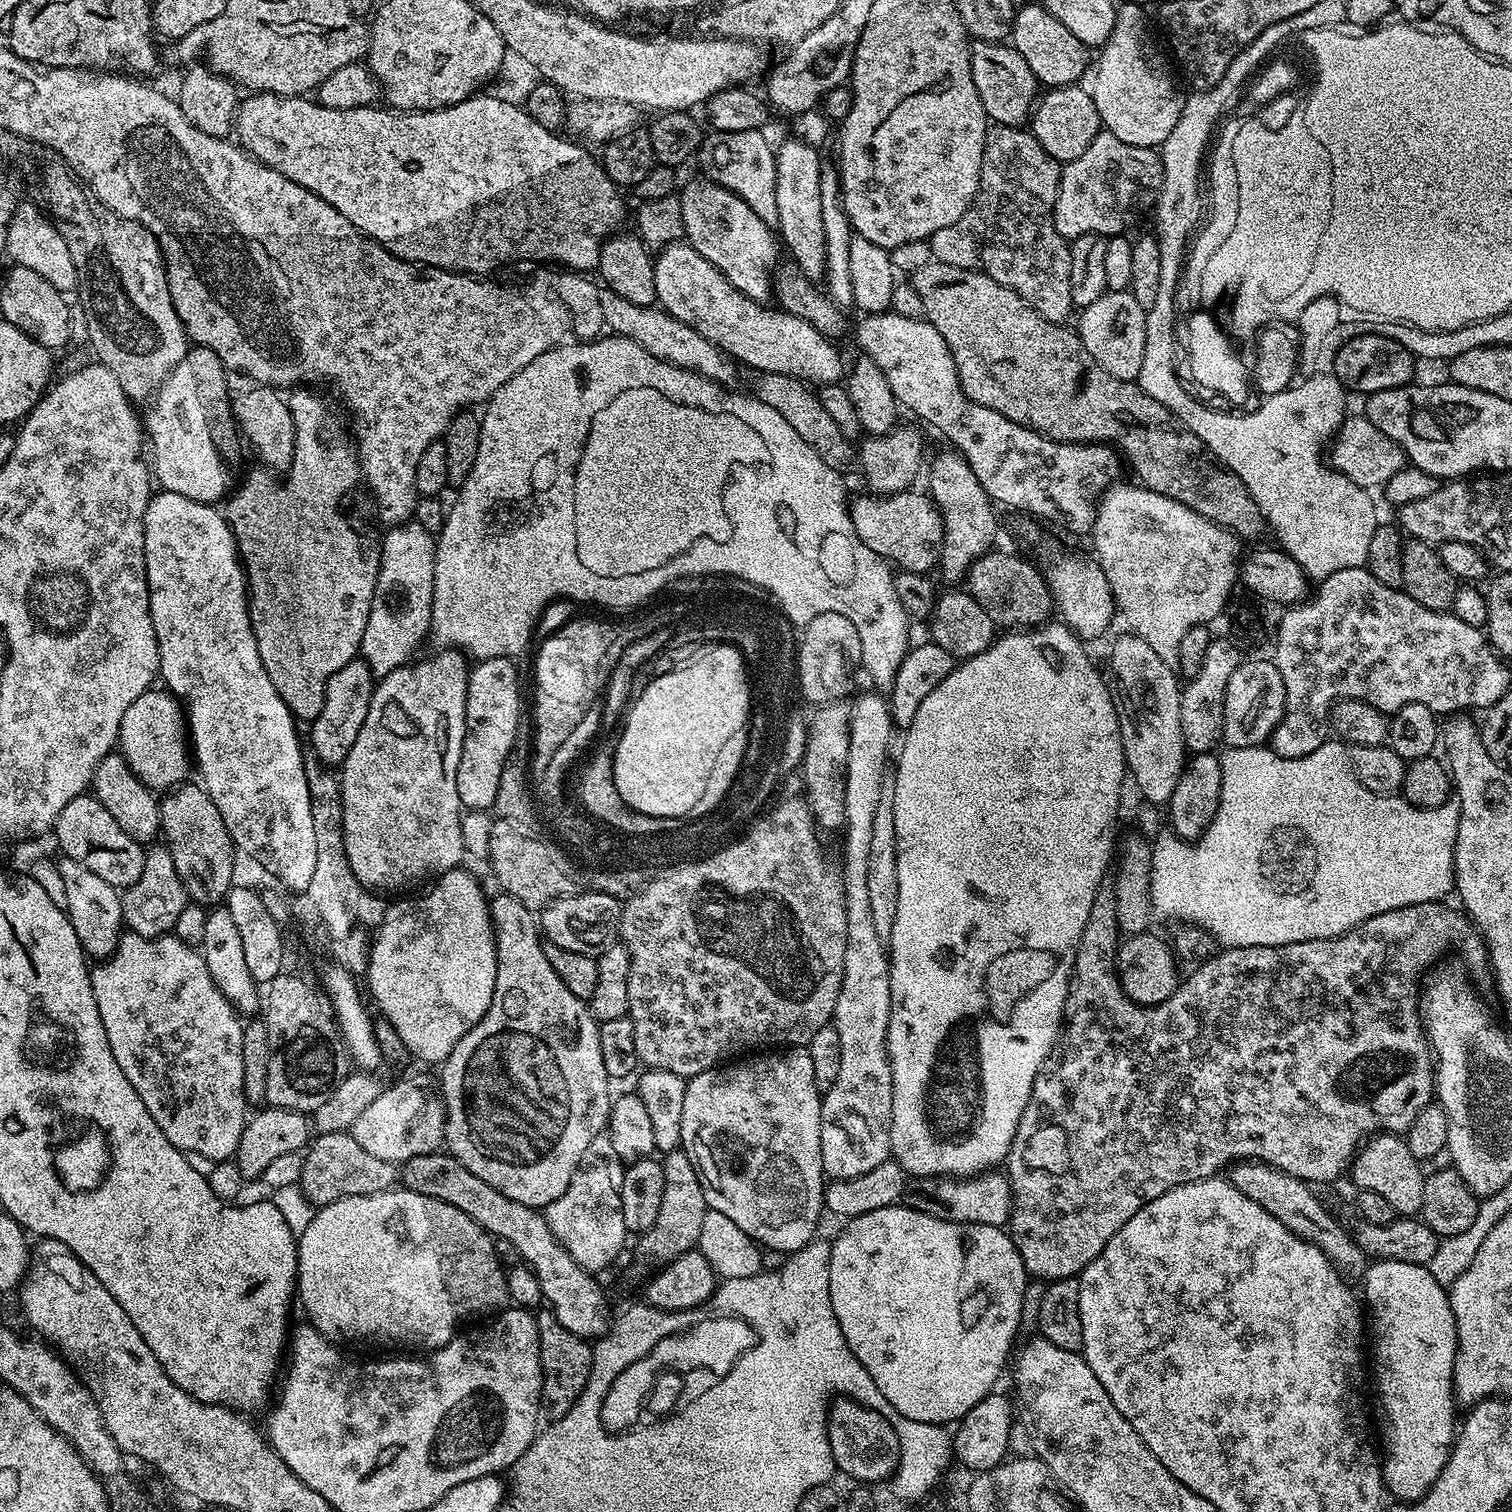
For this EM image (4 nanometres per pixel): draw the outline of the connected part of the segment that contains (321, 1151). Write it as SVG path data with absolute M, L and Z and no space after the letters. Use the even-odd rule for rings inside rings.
M351 1131L321 1132L307 1145L299 1188L313 1206L335 1204L342 1198L379 1196L398 1184L397 1165L374 1158L358 1142ZM316 1140L316 1141L315 1141Z

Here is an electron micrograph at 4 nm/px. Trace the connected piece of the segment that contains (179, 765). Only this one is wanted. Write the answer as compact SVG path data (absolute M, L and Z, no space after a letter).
M149 690L134 698L122 718L120 726L120 738L118 741L119 755L123 756L128 769L135 774L149 788L153 790L171 790L183 783L190 768L190 744L186 739L186 716L182 711L181 701L177 700L167 690Z

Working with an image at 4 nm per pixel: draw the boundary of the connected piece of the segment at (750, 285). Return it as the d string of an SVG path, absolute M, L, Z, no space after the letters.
M707 178L692 180L679 193L682 202L682 222L687 243L692 245L706 262L710 262L746 298L767 301L774 292L774 273L782 256L775 231L738 198L721 184Z

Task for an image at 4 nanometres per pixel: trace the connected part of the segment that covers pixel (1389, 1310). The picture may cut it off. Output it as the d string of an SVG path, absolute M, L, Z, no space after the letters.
M1372 1260L1368 1265L1368 1269L1364 1271L1362 1277L1362 1285L1364 1284L1364 1296L1362 1292L1362 1300L1366 1305L1366 1316L1370 1321L1370 1340L1372 1336L1372 1356L1370 1352L1370 1372L1376 1375L1376 1396L1380 1399L1380 1412L1384 1415L1384 1448L1382 1444L1383 1460L1382 1460L1382 1475L1384 1477L1384 1487L1386 1489L1387 1495L1395 1498L1400 1502L1419 1502L1423 1500L1424 1495L1427 1492L1431 1492L1434 1482L1448 1462L1448 1456L1452 1453L1452 1445L1458 1435L1458 1416L1456 1420L1456 1408L1458 1409L1458 1401L1455 1392L1452 1391L1452 1379L1454 1378L1454 1362L1456 1361L1456 1343L1458 1342L1458 1330L1456 1329L1456 1323L1454 1322L1454 1310L1450 1310L1450 1298L1448 1297L1448 1288L1443 1284L1439 1284L1434 1278L1434 1274L1430 1269L1423 1264L1411 1264L1410 1262L1398 1262L1397 1260Z

